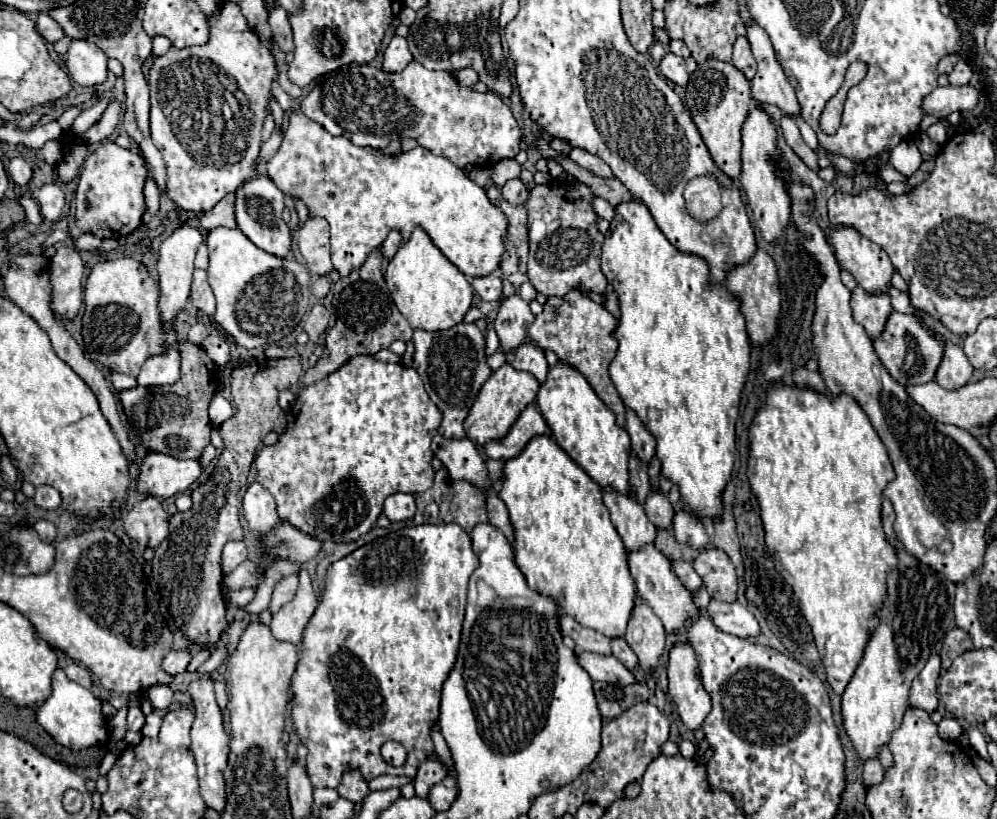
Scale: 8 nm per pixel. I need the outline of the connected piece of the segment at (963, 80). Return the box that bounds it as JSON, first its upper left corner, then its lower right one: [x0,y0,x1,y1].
[947,60,973,86]

